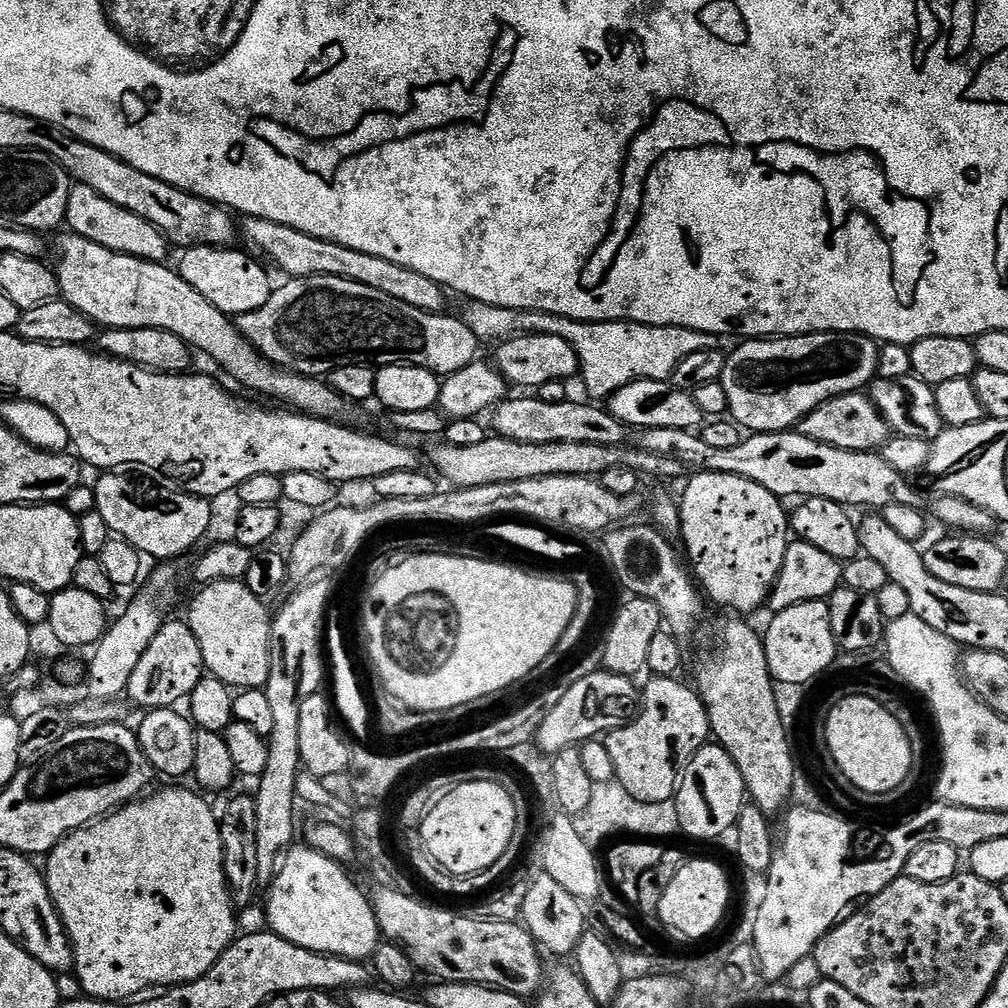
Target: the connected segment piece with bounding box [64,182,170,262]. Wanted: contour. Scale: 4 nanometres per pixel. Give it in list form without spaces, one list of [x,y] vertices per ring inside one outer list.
[[[76,182],[69,187],[68,202],[64,206],[64,218],[75,235],[86,238],[90,242],[98,242],[98,246],[108,248],[111,252],[121,252],[127,256],[136,256],[139,260],[167,261],[170,245],[165,236],[150,221],[102,198],[90,186]]]

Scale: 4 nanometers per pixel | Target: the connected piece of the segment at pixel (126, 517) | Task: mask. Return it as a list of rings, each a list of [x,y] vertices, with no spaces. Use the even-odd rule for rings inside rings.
[[[108,470],[94,484],[95,512],[106,518],[109,533],[130,542],[145,557],[153,556],[156,562],[175,561],[175,556],[190,551],[207,534],[212,524],[212,508],[207,499],[192,496],[175,486],[155,484],[148,474],[128,474],[124,470]]]

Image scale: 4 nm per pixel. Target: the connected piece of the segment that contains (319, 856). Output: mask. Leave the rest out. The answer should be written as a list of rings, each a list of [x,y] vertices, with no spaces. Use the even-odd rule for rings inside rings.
[[[307,846],[289,848],[276,875],[270,881],[272,889],[268,892],[267,927],[277,936],[286,938],[286,942],[294,942],[306,950],[314,950],[327,956],[341,956],[347,960],[367,961],[382,943],[382,933],[371,899],[344,871],[345,865],[326,858],[326,854],[318,850]]]

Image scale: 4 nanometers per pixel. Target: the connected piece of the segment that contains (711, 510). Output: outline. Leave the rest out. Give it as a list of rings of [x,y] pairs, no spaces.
[[[698,472],[691,477],[693,480],[689,482],[684,488],[684,497],[679,497],[678,503],[680,506],[680,536],[684,540],[684,548],[688,551],[688,556],[692,559],[691,571],[696,571],[695,579],[700,579],[699,587],[702,589],[703,595],[708,596],[717,604],[718,607],[724,608],[720,610],[727,610],[732,614],[748,614],[744,612],[752,612],[755,608],[763,609],[765,607],[767,598],[772,593],[772,588],[776,585],[776,579],[780,573],[782,566],[782,558],[786,558],[786,550],[790,543],[790,516],[782,505],[781,497],[776,496],[770,490],[766,490],[766,486],[758,486],[758,482],[750,482],[741,476],[734,474],[722,474],[721,472]]]

